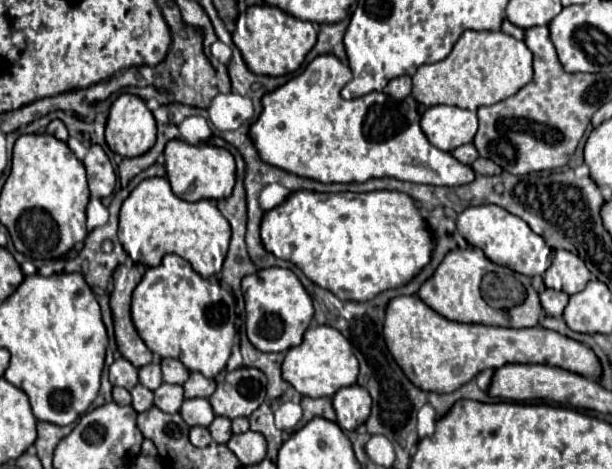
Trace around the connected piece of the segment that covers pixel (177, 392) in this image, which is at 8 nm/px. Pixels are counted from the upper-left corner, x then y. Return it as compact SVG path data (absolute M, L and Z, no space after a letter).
M162 383L154 391L154 405L164 413L178 413L184 403L184 389L182 385L170 385Z

